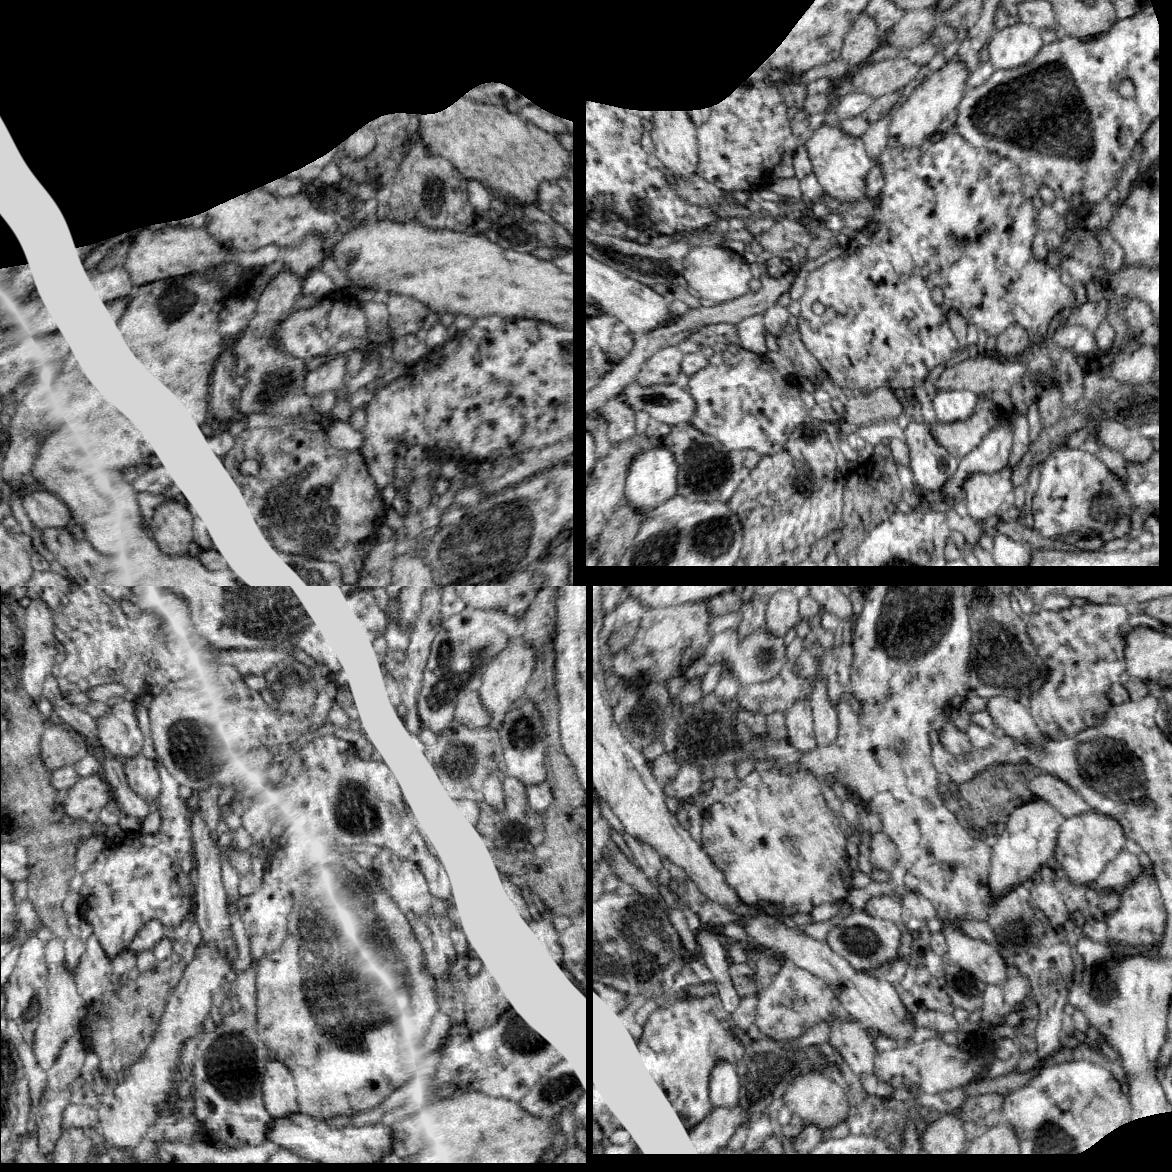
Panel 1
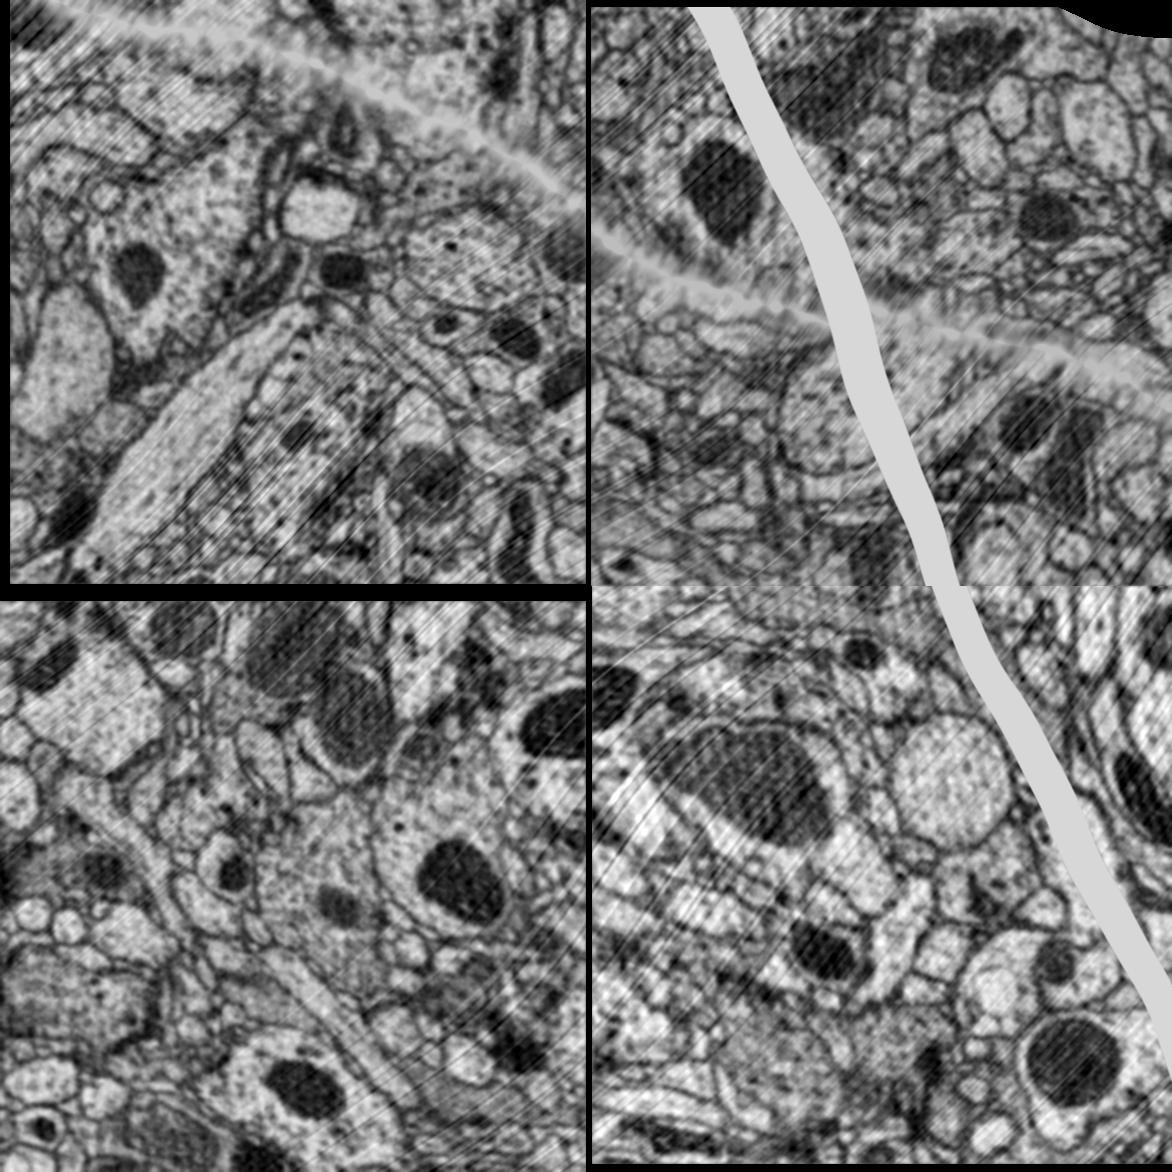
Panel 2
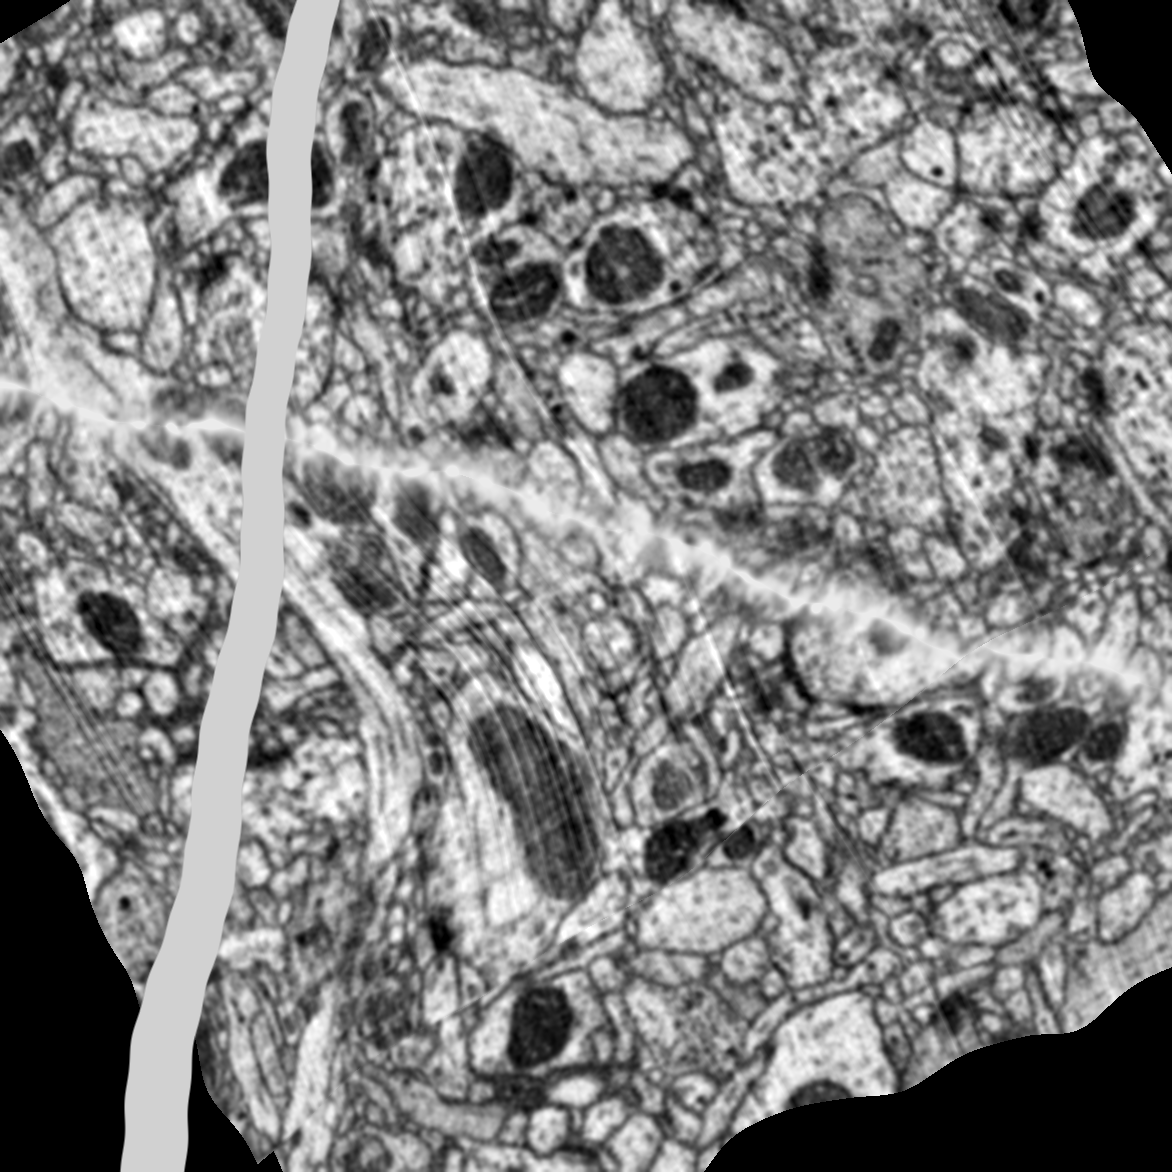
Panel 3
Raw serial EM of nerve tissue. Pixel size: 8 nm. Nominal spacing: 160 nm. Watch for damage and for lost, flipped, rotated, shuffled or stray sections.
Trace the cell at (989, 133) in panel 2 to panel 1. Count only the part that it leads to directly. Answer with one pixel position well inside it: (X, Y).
(1030, 841)

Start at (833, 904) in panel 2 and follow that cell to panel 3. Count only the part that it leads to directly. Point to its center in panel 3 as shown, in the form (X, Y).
(439, 1003)

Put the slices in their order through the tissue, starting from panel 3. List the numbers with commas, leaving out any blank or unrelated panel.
3, 1, 2

